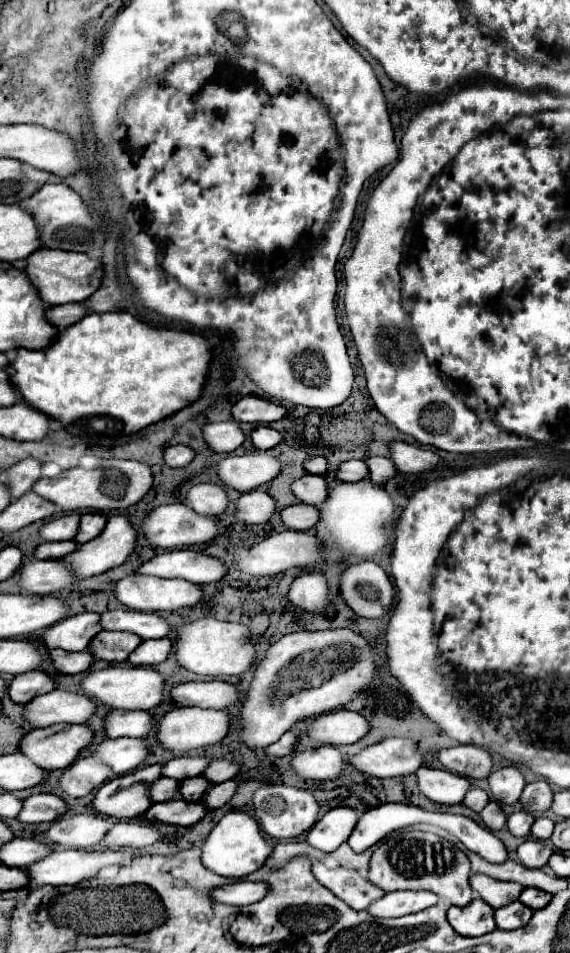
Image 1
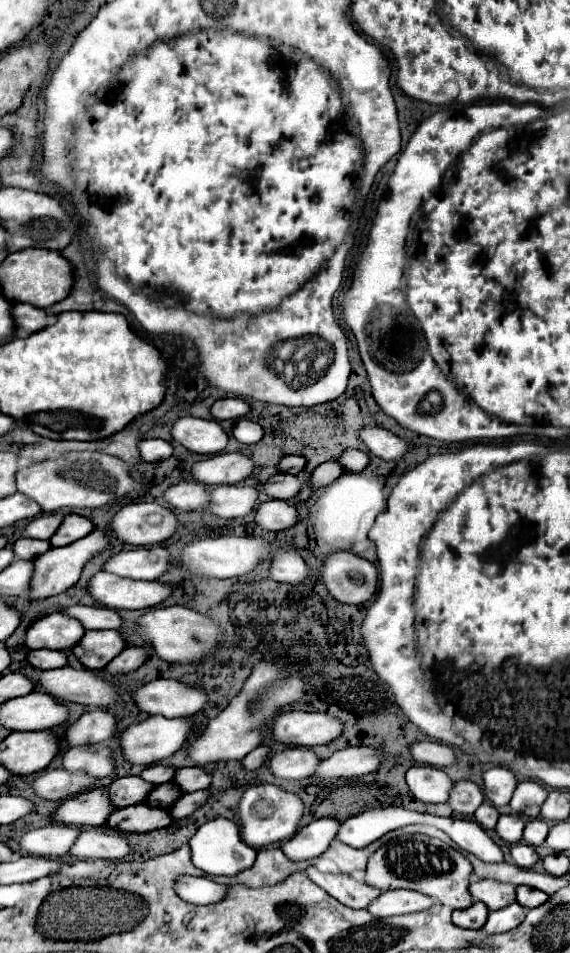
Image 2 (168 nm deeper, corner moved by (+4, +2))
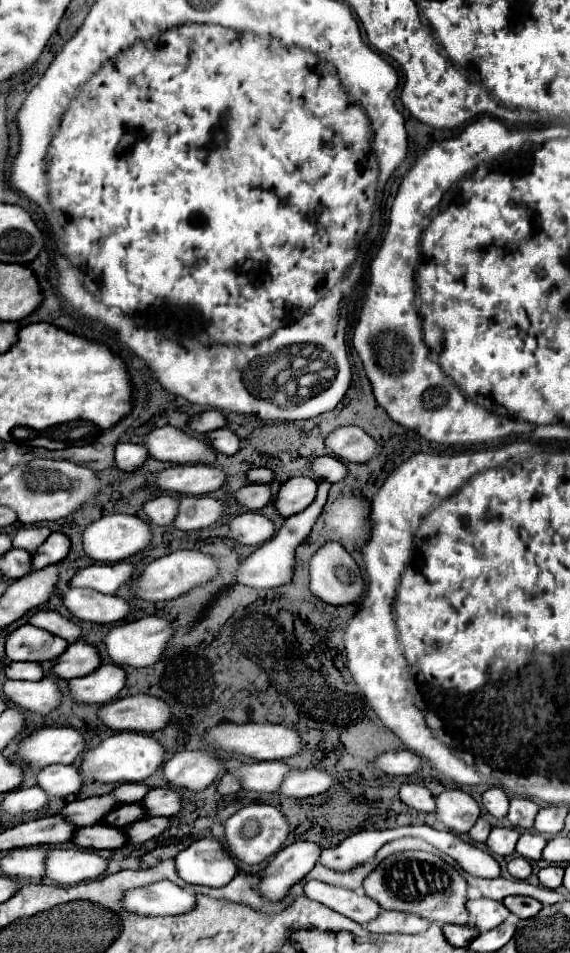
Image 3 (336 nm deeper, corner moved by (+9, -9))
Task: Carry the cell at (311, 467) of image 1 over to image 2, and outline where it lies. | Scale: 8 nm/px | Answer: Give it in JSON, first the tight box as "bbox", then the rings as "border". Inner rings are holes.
{"bbox":[277,456,305,474],"border":[[[283,456],[277,464],[277,468],[287,474],[299,474],[303,470],[303,466],[305,466],[305,458],[301,458],[301,456]]]}

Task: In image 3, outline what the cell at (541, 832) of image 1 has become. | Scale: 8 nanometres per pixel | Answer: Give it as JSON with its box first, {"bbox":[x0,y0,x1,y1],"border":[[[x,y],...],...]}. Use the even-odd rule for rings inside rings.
{"bbox":[516,831,548,861],"border":[[[528,831],[528,833],[520,835],[520,839],[516,843],[516,853],[528,861],[536,861],[542,857],[542,849],[546,847],[546,843],[548,843],[548,839],[544,835]]]}

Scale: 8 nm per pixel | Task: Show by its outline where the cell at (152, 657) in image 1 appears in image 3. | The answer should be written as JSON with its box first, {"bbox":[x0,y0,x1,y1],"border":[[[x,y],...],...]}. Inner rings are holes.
{"bbox":[70,665,126,703],"border":[[[100,665],[94,673],[72,679],[70,693],[78,703],[108,703],[126,685],[126,673],[120,665]]]}

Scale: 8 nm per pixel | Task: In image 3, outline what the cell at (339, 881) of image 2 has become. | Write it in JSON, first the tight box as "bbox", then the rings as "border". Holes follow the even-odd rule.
{"bbox":[304,881,380,923],"border":[[[308,881],[304,885],[304,895],[356,923],[368,923],[380,913],[380,905],[374,899],[366,895],[360,897],[350,889],[326,885],[322,881]]]}

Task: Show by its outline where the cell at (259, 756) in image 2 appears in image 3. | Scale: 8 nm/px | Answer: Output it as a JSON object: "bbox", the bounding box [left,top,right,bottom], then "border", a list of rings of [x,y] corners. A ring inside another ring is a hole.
{"bbox":[218,773,240,795],"border":[[[226,773],[218,783],[218,791],[224,793],[224,795],[226,793],[238,793],[240,791],[240,781],[232,773]]]}

